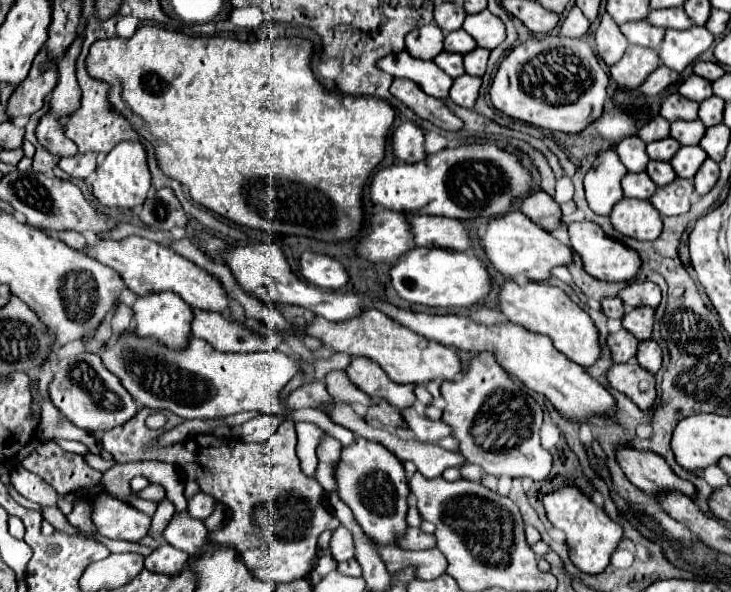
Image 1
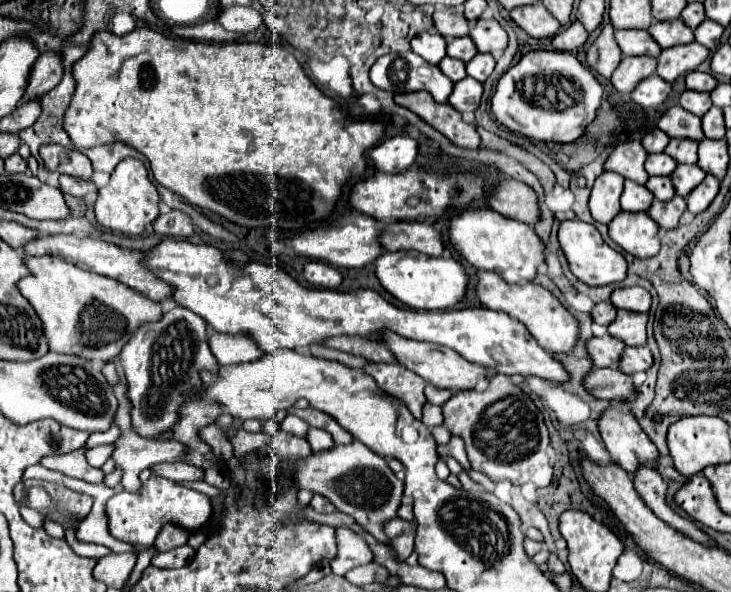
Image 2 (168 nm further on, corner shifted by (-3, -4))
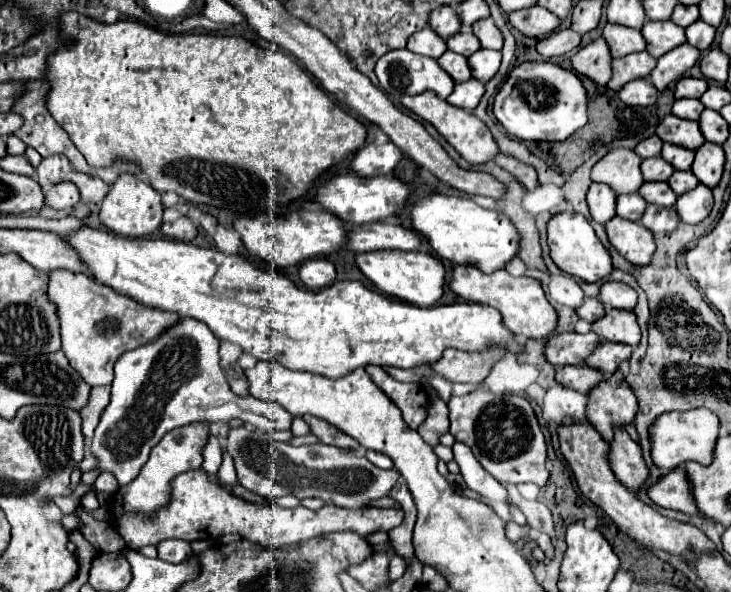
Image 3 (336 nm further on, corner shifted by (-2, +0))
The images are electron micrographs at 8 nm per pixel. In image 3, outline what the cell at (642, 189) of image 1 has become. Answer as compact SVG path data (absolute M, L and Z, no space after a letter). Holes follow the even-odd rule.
M623 194L617 196L617 216L625 220L637 222L647 208L647 202L639 194Z

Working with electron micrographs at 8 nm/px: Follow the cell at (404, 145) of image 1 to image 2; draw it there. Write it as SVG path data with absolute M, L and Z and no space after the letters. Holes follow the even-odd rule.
M400 134L386 138L382 144L378 144L370 152L370 160L380 172L398 174L408 170L416 162L418 154L420 154L420 142L410 138L408 134Z

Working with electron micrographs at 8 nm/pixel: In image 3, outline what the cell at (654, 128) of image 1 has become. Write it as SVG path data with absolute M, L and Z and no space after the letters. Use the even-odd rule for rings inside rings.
M649 136L649 138L645 138L643 142L639 142L633 150L635 150L635 154L637 154L641 160L645 160L645 158L659 156L659 154L661 154L661 146L663 146L663 142L659 140L659 136Z

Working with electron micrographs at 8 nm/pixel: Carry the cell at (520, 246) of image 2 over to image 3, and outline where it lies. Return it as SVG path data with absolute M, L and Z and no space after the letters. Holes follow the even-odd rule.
M443 194L423 196L413 204L409 218L411 230L425 236L441 260L475 266L481 272L503 268L519 250L519 234L507 216L497 210L485 210L467 198Z

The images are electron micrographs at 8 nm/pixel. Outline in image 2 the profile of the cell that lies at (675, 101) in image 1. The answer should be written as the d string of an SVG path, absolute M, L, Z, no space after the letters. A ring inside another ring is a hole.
M672 106L664 112L664 116L658 122L658 128L664 130L670 138L692 138L692 140L704 140L700 118L694 114L688 114L682 106Z

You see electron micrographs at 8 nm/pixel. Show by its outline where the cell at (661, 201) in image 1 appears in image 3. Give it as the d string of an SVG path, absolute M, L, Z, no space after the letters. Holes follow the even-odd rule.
M647 206L643 218L639 220L647 230L651 230L655 236L669 234L677 228L679 216L675 208L657 208L657 206Z

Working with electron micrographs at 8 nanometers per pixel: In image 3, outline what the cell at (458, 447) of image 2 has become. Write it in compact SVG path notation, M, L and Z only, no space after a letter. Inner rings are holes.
M455 442L453 452L455 452L455 462L461 468L461 476L465 478L467 488L485 496L491 502L503 502L503 504L511 502L505 486L501 486L491 474L483 470L483 466L479 466L477 458L471 454L471 450L467 450L467 446L463 446L461 442Z

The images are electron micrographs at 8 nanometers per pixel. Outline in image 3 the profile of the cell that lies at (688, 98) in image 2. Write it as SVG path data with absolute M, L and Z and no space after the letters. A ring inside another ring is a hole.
M685 98L685 100L677 100L673 104L673 110L671 110L677 118L683 118L683 120L699 120L701 112L703 112L703 104L699 100L691 100L691 98Z

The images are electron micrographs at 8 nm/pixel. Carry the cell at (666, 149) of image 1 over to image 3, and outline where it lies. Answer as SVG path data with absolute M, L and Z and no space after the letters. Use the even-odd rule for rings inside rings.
M655 156L641 162L641 172L645 182L667 182L667 178L673 174L673 166L667 164L661 156Z

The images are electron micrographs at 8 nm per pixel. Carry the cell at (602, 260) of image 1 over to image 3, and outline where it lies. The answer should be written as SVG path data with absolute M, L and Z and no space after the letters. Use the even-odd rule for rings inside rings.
M561 212L561 214L555 214L547 222L547 244L551 250L551 260L563 272L577 276L577 278L583 278L585 282L599 282L605 276L609 276L613 270L609 252L599 242L599 238L595 236L595 230L585 220L585 216L581 216L577 212Z

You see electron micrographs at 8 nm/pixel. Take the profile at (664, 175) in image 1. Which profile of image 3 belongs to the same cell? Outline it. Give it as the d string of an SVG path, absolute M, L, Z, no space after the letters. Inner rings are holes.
M645 182L641 188L639 188L639 196L643 196L643 200L647 204L655 204L655 206L673 206L677 196L675 192L669 188L667 182Z

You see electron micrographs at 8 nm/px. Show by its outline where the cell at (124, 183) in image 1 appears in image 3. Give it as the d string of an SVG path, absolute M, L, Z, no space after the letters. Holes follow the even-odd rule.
M121 174L117 182L109 188L109 194L101 202L99 220L119 236L127 238L147 238L151 232L155 232L161 226L163 216L163 204L159 192L155 192L149 184L137 180L133 174Z

